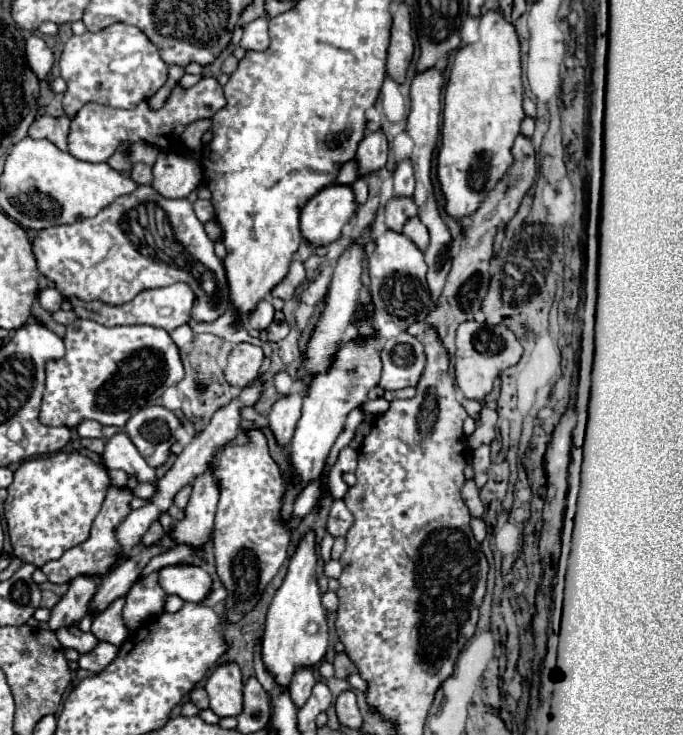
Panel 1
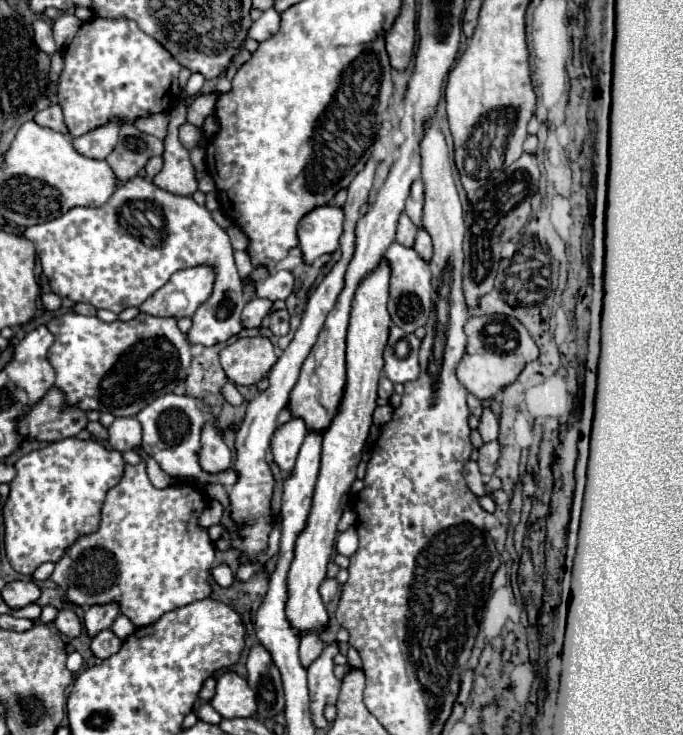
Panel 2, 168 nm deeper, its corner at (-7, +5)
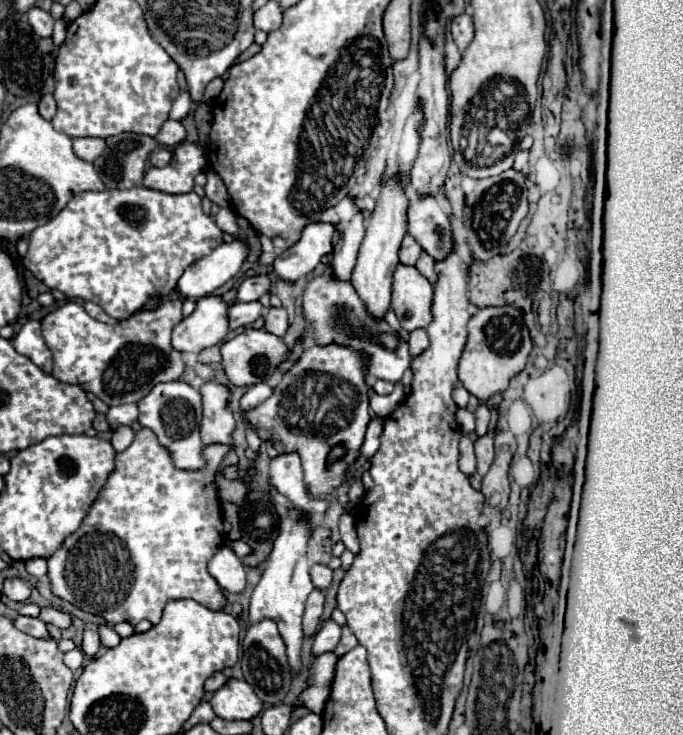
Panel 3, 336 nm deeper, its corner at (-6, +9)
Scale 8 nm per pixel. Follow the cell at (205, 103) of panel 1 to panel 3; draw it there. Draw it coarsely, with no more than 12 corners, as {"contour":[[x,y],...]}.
{"contour":[[73,138],[73,152],[93,162],[105,150],[101,138]]}

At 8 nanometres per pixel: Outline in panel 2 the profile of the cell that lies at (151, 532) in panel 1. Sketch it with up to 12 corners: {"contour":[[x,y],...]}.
{"contour":[[126,466],[50,576],[134,626],[210,596],[192,484]]}

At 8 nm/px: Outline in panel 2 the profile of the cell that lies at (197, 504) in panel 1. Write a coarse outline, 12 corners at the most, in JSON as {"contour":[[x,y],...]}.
{"contour":[[202,428],[200,466],[218,474],[232,468],[232,454],[220,430]]}

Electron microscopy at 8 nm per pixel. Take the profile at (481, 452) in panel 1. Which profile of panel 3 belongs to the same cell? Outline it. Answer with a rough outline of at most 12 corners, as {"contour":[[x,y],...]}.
{"contour":[[493,436],[475,442],[477,474],[485,476],[493,462]]}

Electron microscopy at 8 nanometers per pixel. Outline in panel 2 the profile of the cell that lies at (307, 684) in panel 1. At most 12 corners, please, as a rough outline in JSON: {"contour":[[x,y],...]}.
{"contour":[[318,634],[302,636],[300,662],[308,668],[322,654]]}

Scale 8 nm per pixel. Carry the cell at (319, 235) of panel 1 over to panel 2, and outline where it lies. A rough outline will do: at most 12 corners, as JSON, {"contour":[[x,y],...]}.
{"contour":[[326,204],[298,224],[304,262],[332,254],[344,212]]}

